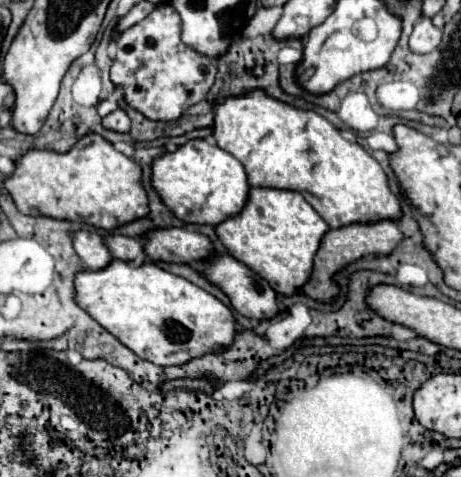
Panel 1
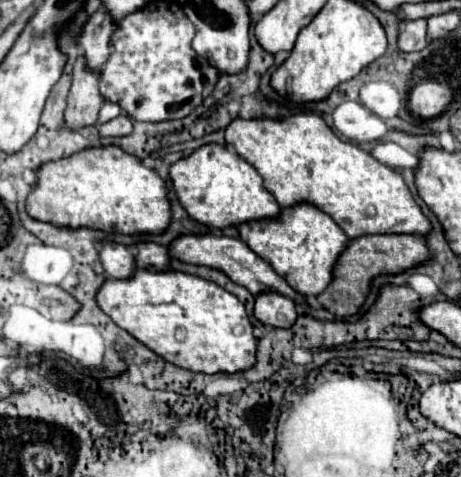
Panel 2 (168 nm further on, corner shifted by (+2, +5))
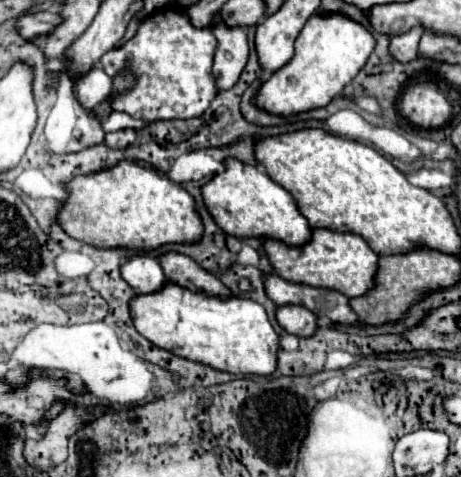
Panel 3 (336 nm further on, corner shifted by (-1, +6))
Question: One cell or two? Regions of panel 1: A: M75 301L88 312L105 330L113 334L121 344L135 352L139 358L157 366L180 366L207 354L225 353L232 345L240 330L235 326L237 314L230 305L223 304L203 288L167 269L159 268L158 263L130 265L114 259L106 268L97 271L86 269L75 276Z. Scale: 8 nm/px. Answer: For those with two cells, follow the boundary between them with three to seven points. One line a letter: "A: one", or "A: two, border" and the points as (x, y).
A: one

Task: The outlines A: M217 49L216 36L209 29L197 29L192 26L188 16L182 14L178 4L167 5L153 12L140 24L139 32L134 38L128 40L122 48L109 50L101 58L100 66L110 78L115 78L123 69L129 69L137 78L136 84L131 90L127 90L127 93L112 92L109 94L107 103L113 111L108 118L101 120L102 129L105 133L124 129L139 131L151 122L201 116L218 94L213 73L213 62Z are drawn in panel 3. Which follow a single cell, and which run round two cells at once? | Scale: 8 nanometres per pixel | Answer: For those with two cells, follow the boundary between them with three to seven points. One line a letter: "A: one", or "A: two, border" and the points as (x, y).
A: two, border (113, 110), (123, 111), (134, 118), (148, 122)

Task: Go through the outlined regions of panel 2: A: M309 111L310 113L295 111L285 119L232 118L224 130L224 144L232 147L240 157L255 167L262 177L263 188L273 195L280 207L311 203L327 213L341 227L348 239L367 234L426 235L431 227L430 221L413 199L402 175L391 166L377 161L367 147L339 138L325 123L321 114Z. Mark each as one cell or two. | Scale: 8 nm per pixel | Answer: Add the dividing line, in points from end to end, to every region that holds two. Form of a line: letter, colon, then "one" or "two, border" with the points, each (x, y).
A: one

